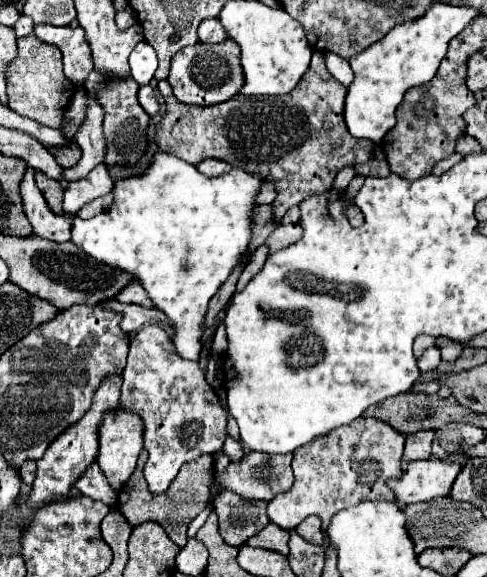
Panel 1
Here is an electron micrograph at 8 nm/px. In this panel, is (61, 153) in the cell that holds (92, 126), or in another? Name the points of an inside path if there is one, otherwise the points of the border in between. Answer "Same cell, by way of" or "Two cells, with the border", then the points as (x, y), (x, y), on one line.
Two cells, with the border (63, 169), (72, 168), (80, 161), (82, 150), (77, 141)

